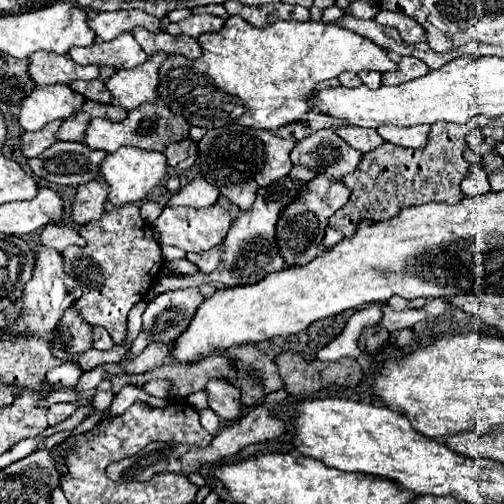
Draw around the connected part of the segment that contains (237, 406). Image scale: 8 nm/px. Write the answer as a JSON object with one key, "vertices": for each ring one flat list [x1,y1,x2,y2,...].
{"vertices":[[211,380,211,384,207,384,205,392,209,394,211,410,215,410,223,422,241,420,243,404,241,404,239,388,235,388,227,380]]}

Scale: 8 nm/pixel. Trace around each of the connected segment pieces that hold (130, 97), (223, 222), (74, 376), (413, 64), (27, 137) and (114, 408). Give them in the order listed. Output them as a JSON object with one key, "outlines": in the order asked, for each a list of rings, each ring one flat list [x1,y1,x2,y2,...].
{"outlines":[[[159,52,133,70,117,70,117,74,107,80,107,90,125,108,133,110,145,102,155,102,159,98,159,64,167,60,165,52]],[[219,204,207,206,207,208,163,208,161,216,153,222,153,232,159,244,175,246,185,252,205,252,207,248,213,248,221,244,231,228,231,216,225,208]],[[71,362,71,364,63,364,59,368,49,370,47,372,47,380,59,384,63,390,71,390,71,388,77,386,77,382,79,382,79,378,83,374,85,374,85,370,77,362]],[[399,58,399,70,395,72,387,72,383,74,383,85,385,86,395,86,409,80,415,80,417,76,423,76,429,72,429,66,417,58]],[[51,122,51,124,47,124,47,128,43,128,39,132,23,132,23,136,21,136,23,154,27,158,35,158,43,150,47,150,51,144,55,144,59,126,61,126,61,122]],[[125,386,125,388,115,396,115,400,113,400,113,404,111,404,111,408,109,408,107,412,123,414,123,412,125,412,129,406,133,406,137,400,155,407,164,407,165,404,169,404,169,399,149,396,149,394,145,394,143,390,139,390,139,388,135,388,135,386]]]}

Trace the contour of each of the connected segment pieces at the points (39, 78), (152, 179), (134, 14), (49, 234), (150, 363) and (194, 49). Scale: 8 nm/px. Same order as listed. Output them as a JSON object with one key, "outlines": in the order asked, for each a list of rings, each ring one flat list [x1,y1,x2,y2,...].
{"outlines":[[[35,52,31,60,31,78,37,86,49,84,71,84,73,80,95,80,99,76,97,66,73,64,69,56,59,56,51,52]],[[123,146,113,154,107,154,107,160,101,164,101,176,111,186,109,202,115,206,135,204,143,202,149,192,153,192,161,180,167,176,167,158,163,152,151,152,151,150,139,150,131,146]],[[117,10,117,12,99,12,89,18,91,28,101,40,113,40,123,32,131,32,137,26,143,26,151,32,161,32,161,20,141,10]],[[49,224,41,232,41,244,55,248,57,252,63,252,67,246,83,246,85,240,79,236,79,232,67,224]],[[149,344,129,366,127,366,127,372,129,374,141,374,141,372,147,372,155,366,161,366,165,360,169,358,169,348,167,346,157,346,157,344]],[[177,36,175,42,179,46,179,52,183,56,187,56,187,58,199,58,203,54,201,44,195,38,191,38,191,36]]]}

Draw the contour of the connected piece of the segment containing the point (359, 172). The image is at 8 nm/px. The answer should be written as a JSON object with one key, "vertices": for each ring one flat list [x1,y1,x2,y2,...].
{"vertices":[[484,115,475,116,465,124,439,121,431,126,431,140,427,142,427,148,411,150,385,142,383,146,363,154,357,170,341,180,351,190,351,198,329,218,329,226,343,232,345,238,351,238,359,224,371,216,397,216,403,208,429,200,445,200,449,204,463,200,465,194,461,192,461,182,471,172,471,164,463,156,467,148,467,134,473,128,495,125,500,125,500,120]]}

